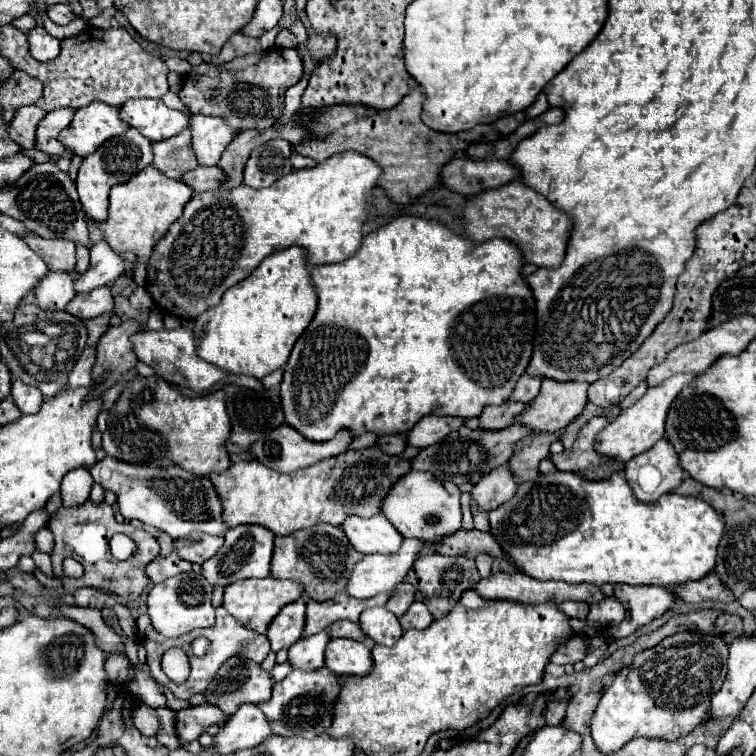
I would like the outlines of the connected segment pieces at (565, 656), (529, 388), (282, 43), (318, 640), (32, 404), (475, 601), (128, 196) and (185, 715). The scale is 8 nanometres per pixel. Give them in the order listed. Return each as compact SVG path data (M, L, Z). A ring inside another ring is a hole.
M574 636L574 638L566 640L566 644L558 646L554 656L550 656L550 662L552 664L574 664L574 662L582 660L586 656L586 652L588 652L586 640Z
M528 374L522 376L522 380L518 380L518 384L516 384L514 394L510 394L510 400L532 402L540 392L540 382L542 382L542 378L530 378Z
M283 29L276 37L275 46L278 48L296 48L298 42L288 29Z
M318 632L310 638L298 640L298 644L294 644L290 648L288 654L288 662L292 668L302 668L302 670L314 670L314 668L322 668L324 666L324 650L328 644L328 634L326 632Z
M14 380L12 382L12 400L20 408L22 414L34 414L40 410L44 396L38 388L26 386L22 380Z
M472 589L466 591L460 602L466 604L467 608L486 608L488 606L488 600L484 600L482 596Z
M154 166L144 168L134 174L126 184L118 184L110 192L110 208L106 222L94 222L94 226L104 234L104 240L114 248L114 252L134 252L138 254L134 281L138 286L146 286L146 268L156 242L166 234L170 224L182 216L184 204L190 200L192 188L180 180L172 180Z
M200 704L194 708L184 708L176 712L176 732L180 744L196 740L208 726L224 722L224 714L212 704Z

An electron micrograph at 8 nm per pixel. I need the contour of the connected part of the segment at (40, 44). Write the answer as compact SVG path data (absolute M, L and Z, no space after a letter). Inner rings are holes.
M36 26L28 32L30 54L38 62L50 62L60 54L60 40L50 36L42 26Z

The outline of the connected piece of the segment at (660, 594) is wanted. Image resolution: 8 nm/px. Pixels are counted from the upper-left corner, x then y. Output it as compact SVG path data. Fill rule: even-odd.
M616 584L614 586L614 598L624 604L626 618L618 624L604 626L608 636L626 638L630 636L638 626L652 622L654 618L660 618L670 606L676 602L670 588L658 588L658 586L628 586L628 584Z

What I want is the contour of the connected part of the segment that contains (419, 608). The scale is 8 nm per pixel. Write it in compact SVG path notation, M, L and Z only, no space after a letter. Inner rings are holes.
M414 602L414 604L400 616L400 626L402 626L402 630L410 630L410 628L424 630L432 620L434 620L434 618L432 618L432 614L428 612L426 604Z

